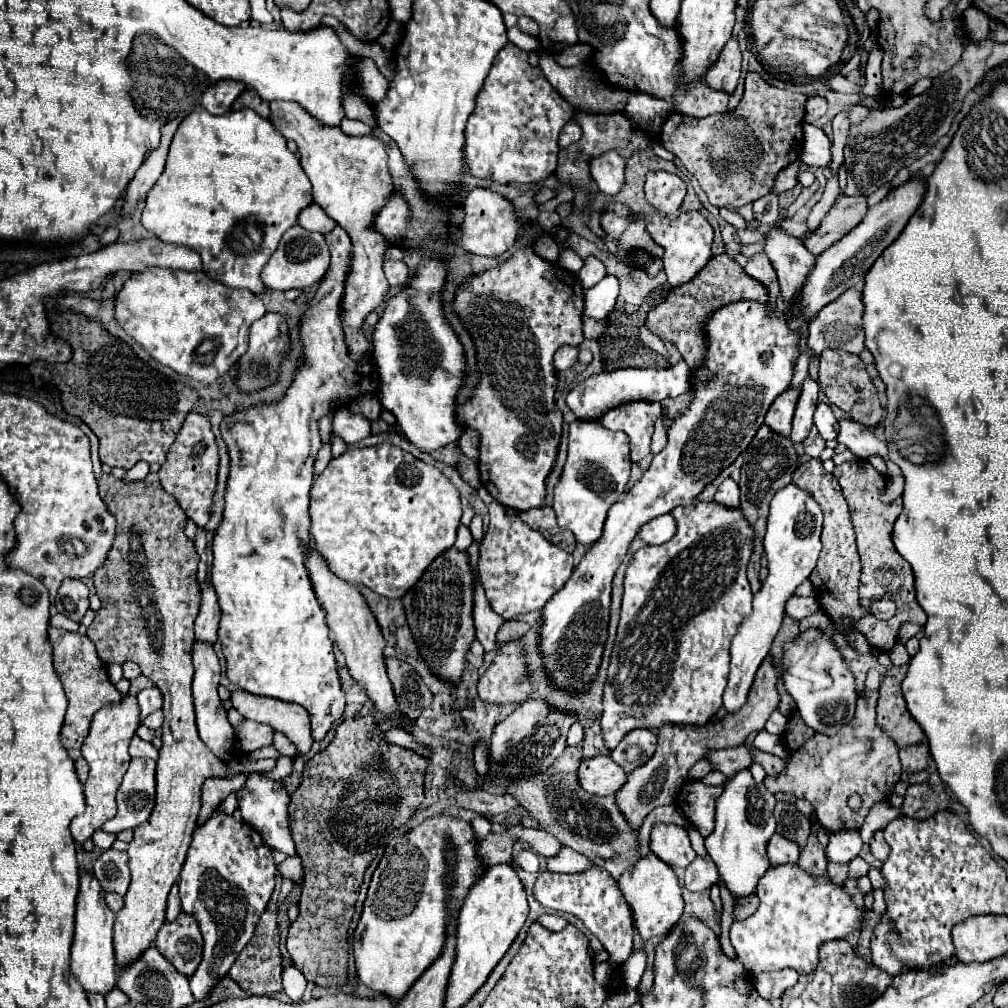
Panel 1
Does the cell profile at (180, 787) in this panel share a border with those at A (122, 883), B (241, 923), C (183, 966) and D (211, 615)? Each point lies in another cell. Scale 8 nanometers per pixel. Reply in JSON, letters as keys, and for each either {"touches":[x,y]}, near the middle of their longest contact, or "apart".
{"A":{"touches":[129,871]},"B":{"touches":[186,854]},"C":{"touches":[157,932]},"D":{"touches":[198,609]}}

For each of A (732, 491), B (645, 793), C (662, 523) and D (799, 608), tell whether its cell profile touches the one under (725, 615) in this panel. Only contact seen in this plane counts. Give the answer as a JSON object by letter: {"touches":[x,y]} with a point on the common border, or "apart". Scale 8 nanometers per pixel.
{"A":{"touches":[724,506]},"B":{"touches":[685,725]},"C":{"touches":[673,534]},"D":"apart"}

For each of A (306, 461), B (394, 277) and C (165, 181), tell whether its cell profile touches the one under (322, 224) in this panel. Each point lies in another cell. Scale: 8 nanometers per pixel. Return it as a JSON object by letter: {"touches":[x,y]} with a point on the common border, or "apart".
{"A":{"touches":[331,230]},"B":"apart","C":{"touches":[301,212]}}

